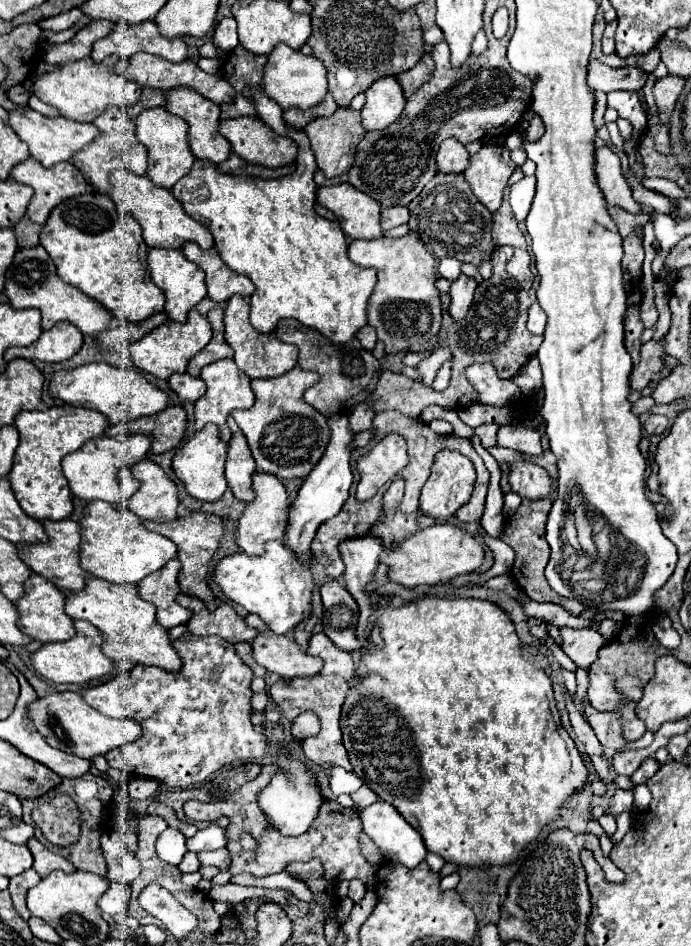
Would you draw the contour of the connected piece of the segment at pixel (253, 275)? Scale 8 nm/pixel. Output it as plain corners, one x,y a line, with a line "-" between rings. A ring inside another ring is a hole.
256,90
252,98
256,102
256,110
260,118
268,126
272,126
273,131
280,135
290,136
292,140
298,142
300,148
298,148
296,170
276,180
260,180
260,178
240,178
240,176
220,174
212,162
196,160
190,174
186,174
184,180
180,180
174,186
172,194
194,220
204,224
210,232
214,228
216,250
220,258
224,260
224,264
236,270
238,274
248,276
254,282
256,292
252,294
252,300
250,300
250,324
258,332
272,334
280,318
282,320
294,318
302,322
304,326
318,330
330,342
344,344
352,340
366,326
366,308
376,286
376,270
354,264
346,254
348,242
340,224
334,220
322,218
320,214
314,212
316,162
310,148
310,140
304,130
288,126
282,120
282,108
274,100
270,100
264,92

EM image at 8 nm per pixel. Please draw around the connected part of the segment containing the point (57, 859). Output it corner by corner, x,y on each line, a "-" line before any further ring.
30,838
30,840
26,842
26,846
30,848
30,852
32,852
32,856
34,856
34,866
32,866
32,868
34,868
42,878
48,876
48,874
54,872
54,870
62,870
62,872
66,872
66,874
70,874
70,872
76,870
64,856
50,852
50,850
48,850
42,842
38,842
36,838

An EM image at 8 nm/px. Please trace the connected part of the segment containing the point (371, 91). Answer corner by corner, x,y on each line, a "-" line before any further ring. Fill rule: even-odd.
392,76
376,80
366,90
366,104
362,108
362,126
366,130
384,130
402,114
406,104
400,82

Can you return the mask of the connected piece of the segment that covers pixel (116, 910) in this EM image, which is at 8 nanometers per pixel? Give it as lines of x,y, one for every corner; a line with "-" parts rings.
110,882
110,888
100,898
98,906
100,906
100,910
102,910
102,914
106,918
120,920
120,916
128,910
128,900
130,900
130,888
128,888
128,884

